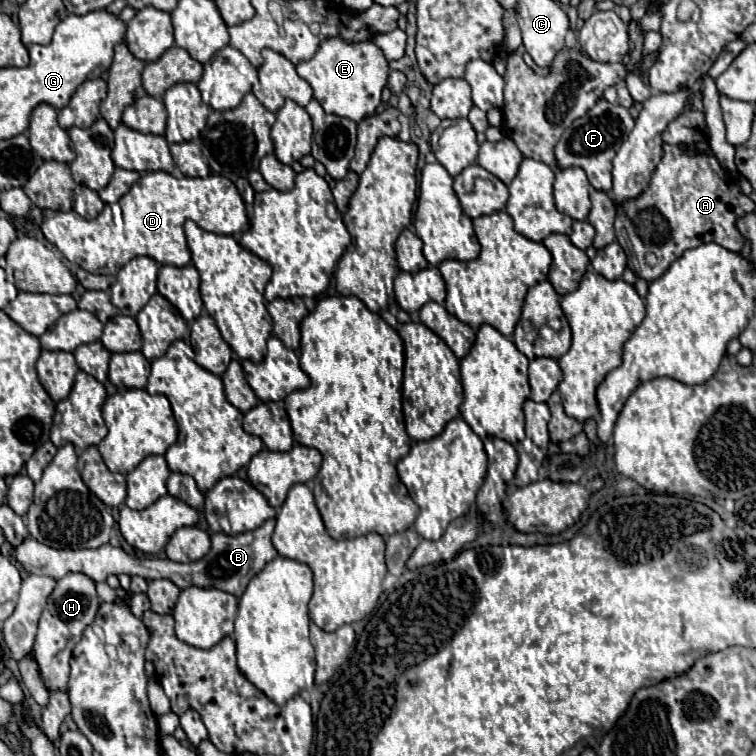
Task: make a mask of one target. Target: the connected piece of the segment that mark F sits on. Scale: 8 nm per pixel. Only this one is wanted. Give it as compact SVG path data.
M599 98L597 104L583 118L575 120L565 130L559 144L555 146L555 158L561 168L569 168L569 166L583 168L593 188L609 192L611 190L611 160L615 156L615 150L619 148L621 138L627 138L633 126L635 126L635 120L627 108L623 108L621 104L611 104L605 98Z

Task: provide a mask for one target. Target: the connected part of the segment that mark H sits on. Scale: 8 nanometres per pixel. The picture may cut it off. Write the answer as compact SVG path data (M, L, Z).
M67 574L57 580L57 588L49 596L49 602L39 620L39 632L33 646L33 656L39 664L41 678L49 690L65 690L69 678L69 656L73 646L79 642L81 632L95 618L99 598L95 592L95 582L85 578L85 574Z

